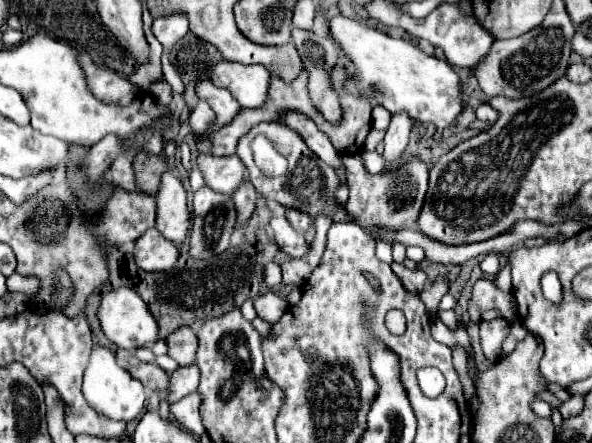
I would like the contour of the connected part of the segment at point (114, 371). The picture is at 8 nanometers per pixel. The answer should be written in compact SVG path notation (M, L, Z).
M94 342L94 348L92 348L92 354L90 356L98 356L98 358L90 358L88 362L88 368L84 372L84 396L86 400L96 406L96 412L108 416L108 418L114 418L114 420L124 420L124 422L130 422L134 420L136 416L142 414L144 410L144 402L146 402L146 390L142 386L140 380L132 378L130 372L126 372L124 368L118 366L116 362L116 356L110 348Z

